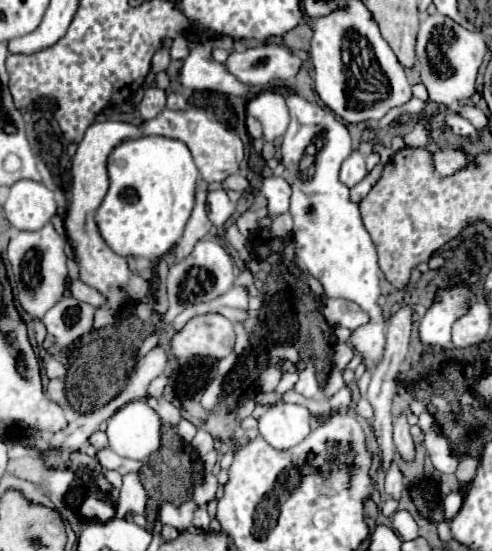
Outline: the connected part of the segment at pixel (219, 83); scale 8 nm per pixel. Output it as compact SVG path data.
M199 42L189 52L189 56L183 60L183 66L179 68L177 82L183 88L191 90L213 90L235 96L247 94L247 86L241 84L233 74L229 74L223 64L211 58L209 42Z

